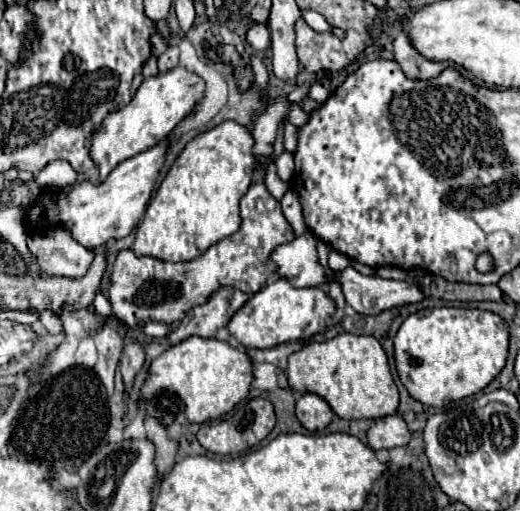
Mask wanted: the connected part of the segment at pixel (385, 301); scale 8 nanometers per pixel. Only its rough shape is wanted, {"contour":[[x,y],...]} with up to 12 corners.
{"contour":[[338,278],[346,302],[360,314],[380,314],[424,300],[414,280]]}

